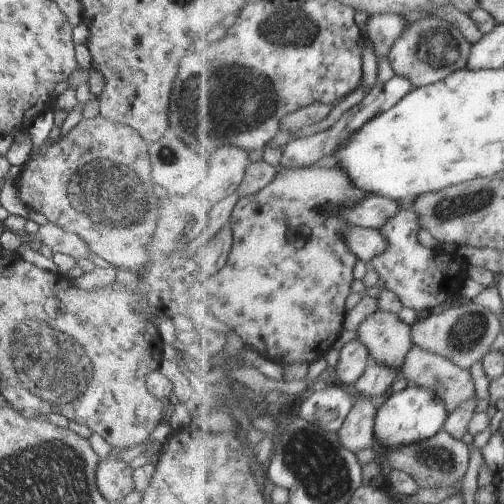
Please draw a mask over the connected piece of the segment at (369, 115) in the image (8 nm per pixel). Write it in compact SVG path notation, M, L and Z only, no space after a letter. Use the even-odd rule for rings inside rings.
M394 75L385 83L376 83L360 102L344 112L339 120L328 129L314 135L291 140L284 146L284 153L278 167L305 168L313 166L317 160L333 156L342 146L345 146L354 134L357 134L372 118L391 110L398 102L401 102L414 88L413 81L405 77ZM291 162L291 166L285 166Z

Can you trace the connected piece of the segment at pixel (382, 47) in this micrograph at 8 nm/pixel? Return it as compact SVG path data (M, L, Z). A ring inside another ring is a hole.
M383 13L369 17L365 25L365 33L372 41L377 61L383 56L388 58L393 45L409 25L409 20L397 13Z

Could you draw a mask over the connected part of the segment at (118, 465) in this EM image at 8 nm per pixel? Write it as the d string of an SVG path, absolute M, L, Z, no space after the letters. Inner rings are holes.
M114 455L100 459L96 466L96 485L108 503L121 503L134 490L132 471L126 462Z

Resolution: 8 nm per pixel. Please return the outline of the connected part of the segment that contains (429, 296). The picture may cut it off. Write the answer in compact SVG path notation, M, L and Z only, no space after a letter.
M401 210L380 231L388 238L388 249L367 264L377 272L381 290L396 292L404 306L413 310L433 310L453 296L462 279L460 258L441 249L430 250L419 242L422 226L415 210Z

